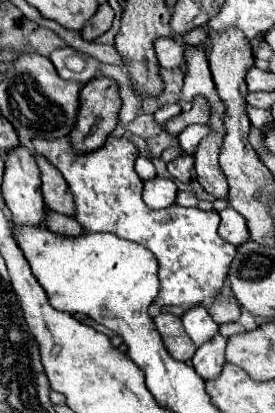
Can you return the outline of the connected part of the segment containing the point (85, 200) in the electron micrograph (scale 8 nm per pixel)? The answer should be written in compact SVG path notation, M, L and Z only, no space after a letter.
M108 136L100 150L90 154L74 154L68 138L36 138L34 152L48 158L50 164L56 166L66 178L76 204L74 218L82 226L82 234L112 232L118 238L142 244L156 256L160 266L160 292L154 304L158 308L192 308L196 304L212 302L218 296L236 254L236 248L230 242L224 242L218 234L218 212L204 212L200 208L184 208L178 204L164 210L150 210L142 200L144 182L134 170L138 150L130 140Z

